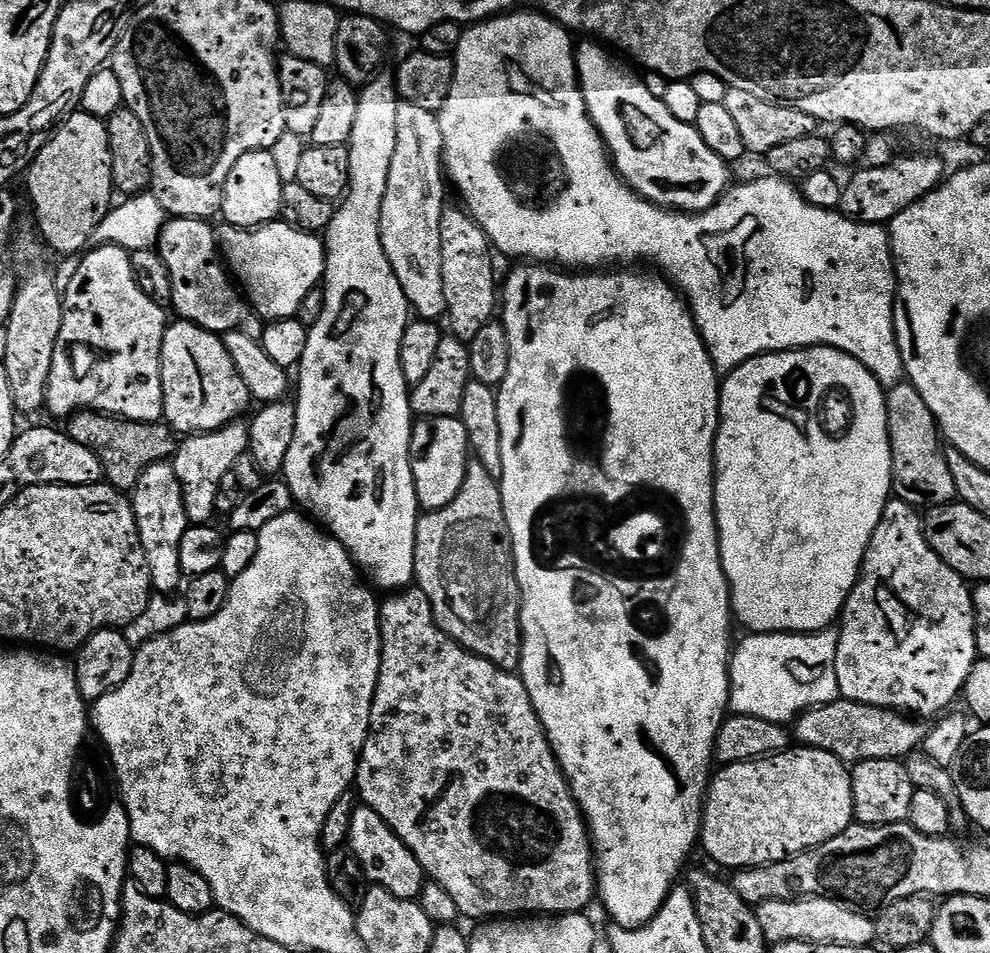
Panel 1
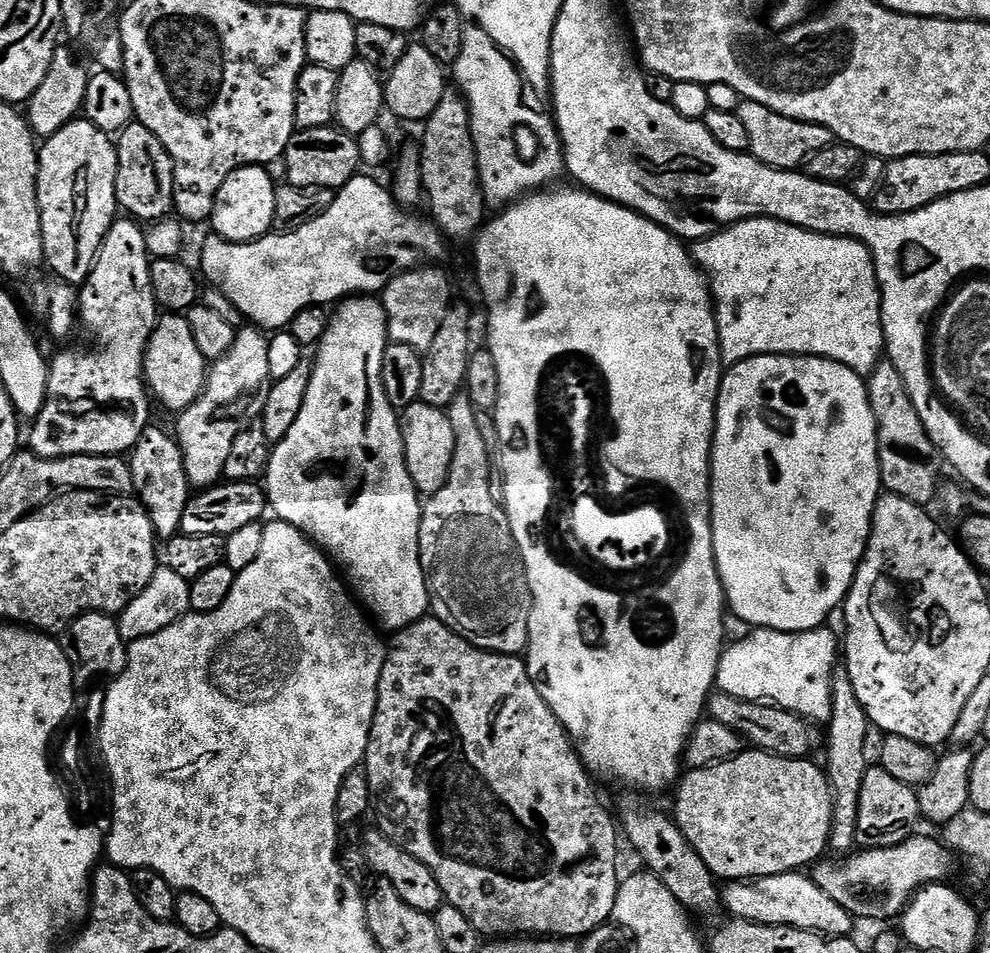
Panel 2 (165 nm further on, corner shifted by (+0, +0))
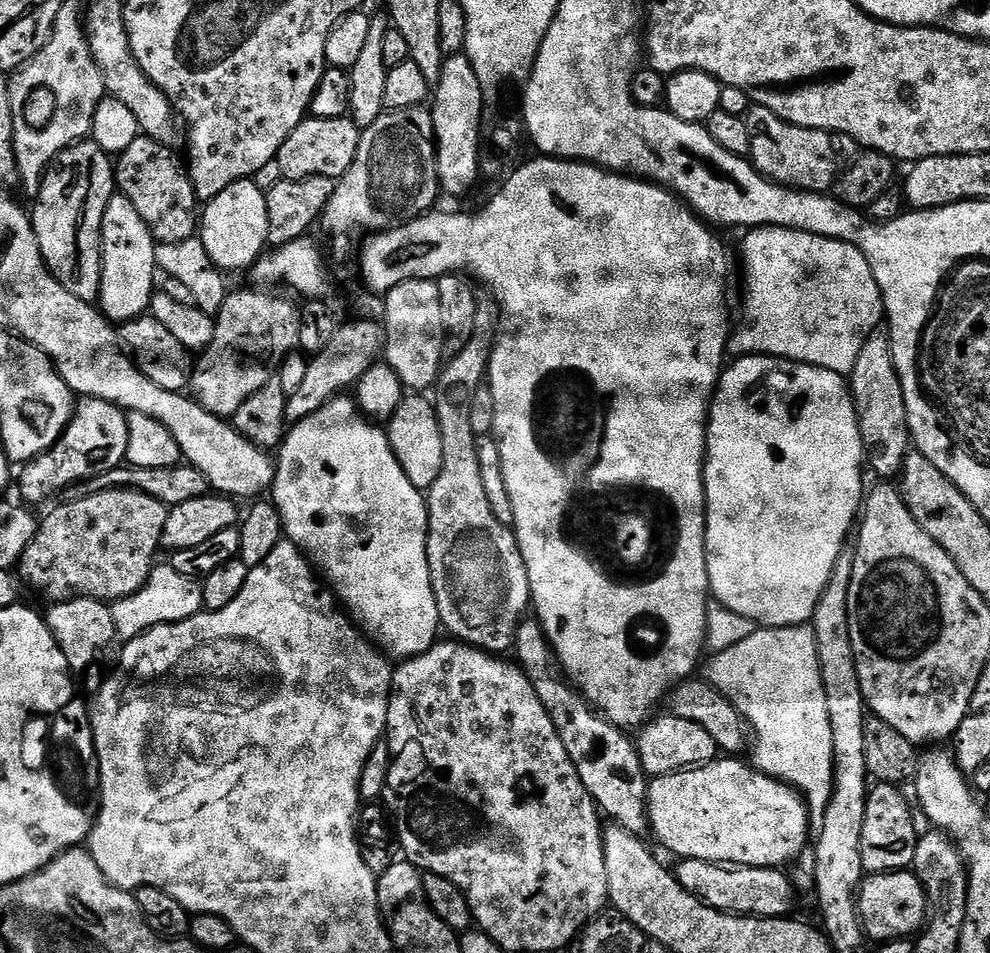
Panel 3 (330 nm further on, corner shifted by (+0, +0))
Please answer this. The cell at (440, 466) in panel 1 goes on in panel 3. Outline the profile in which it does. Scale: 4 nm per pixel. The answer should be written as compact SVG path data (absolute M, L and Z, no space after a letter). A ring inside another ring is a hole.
M418 392L401 394L382 429L382 435L402 478L421 490L431 489L436 483L438 466L442 462L442 434L438 434L438 418L434 418L431 399Z

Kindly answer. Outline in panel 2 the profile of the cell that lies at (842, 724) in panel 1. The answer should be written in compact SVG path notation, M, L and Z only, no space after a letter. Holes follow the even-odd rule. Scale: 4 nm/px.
M717 691L709 695L706 712L714 722L722 722L722 726L737 732L740 739L751 745L753 749L769 752L772 756L784 756L787 760L808 758L813 755L812 748L818 747L819 744L821 747L822 744L821 729L819 732L816 729L819 727L813 721L771 704L754 700L739 700L730 694Z

